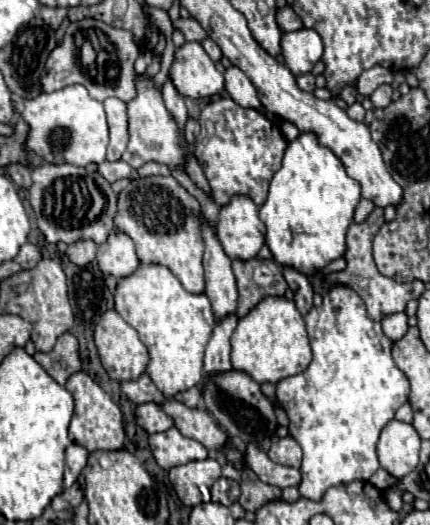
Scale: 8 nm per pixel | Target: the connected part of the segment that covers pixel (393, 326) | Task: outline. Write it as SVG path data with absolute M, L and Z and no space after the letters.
M400 312L400 314L390 314L390 316L386 316L386 318L382 320L382 328L384 328L384 334L386 334L392 342L396 342L396 340L400 340L400 338L406 334L406 330L408 330L408 318L406 318L404 312Z

